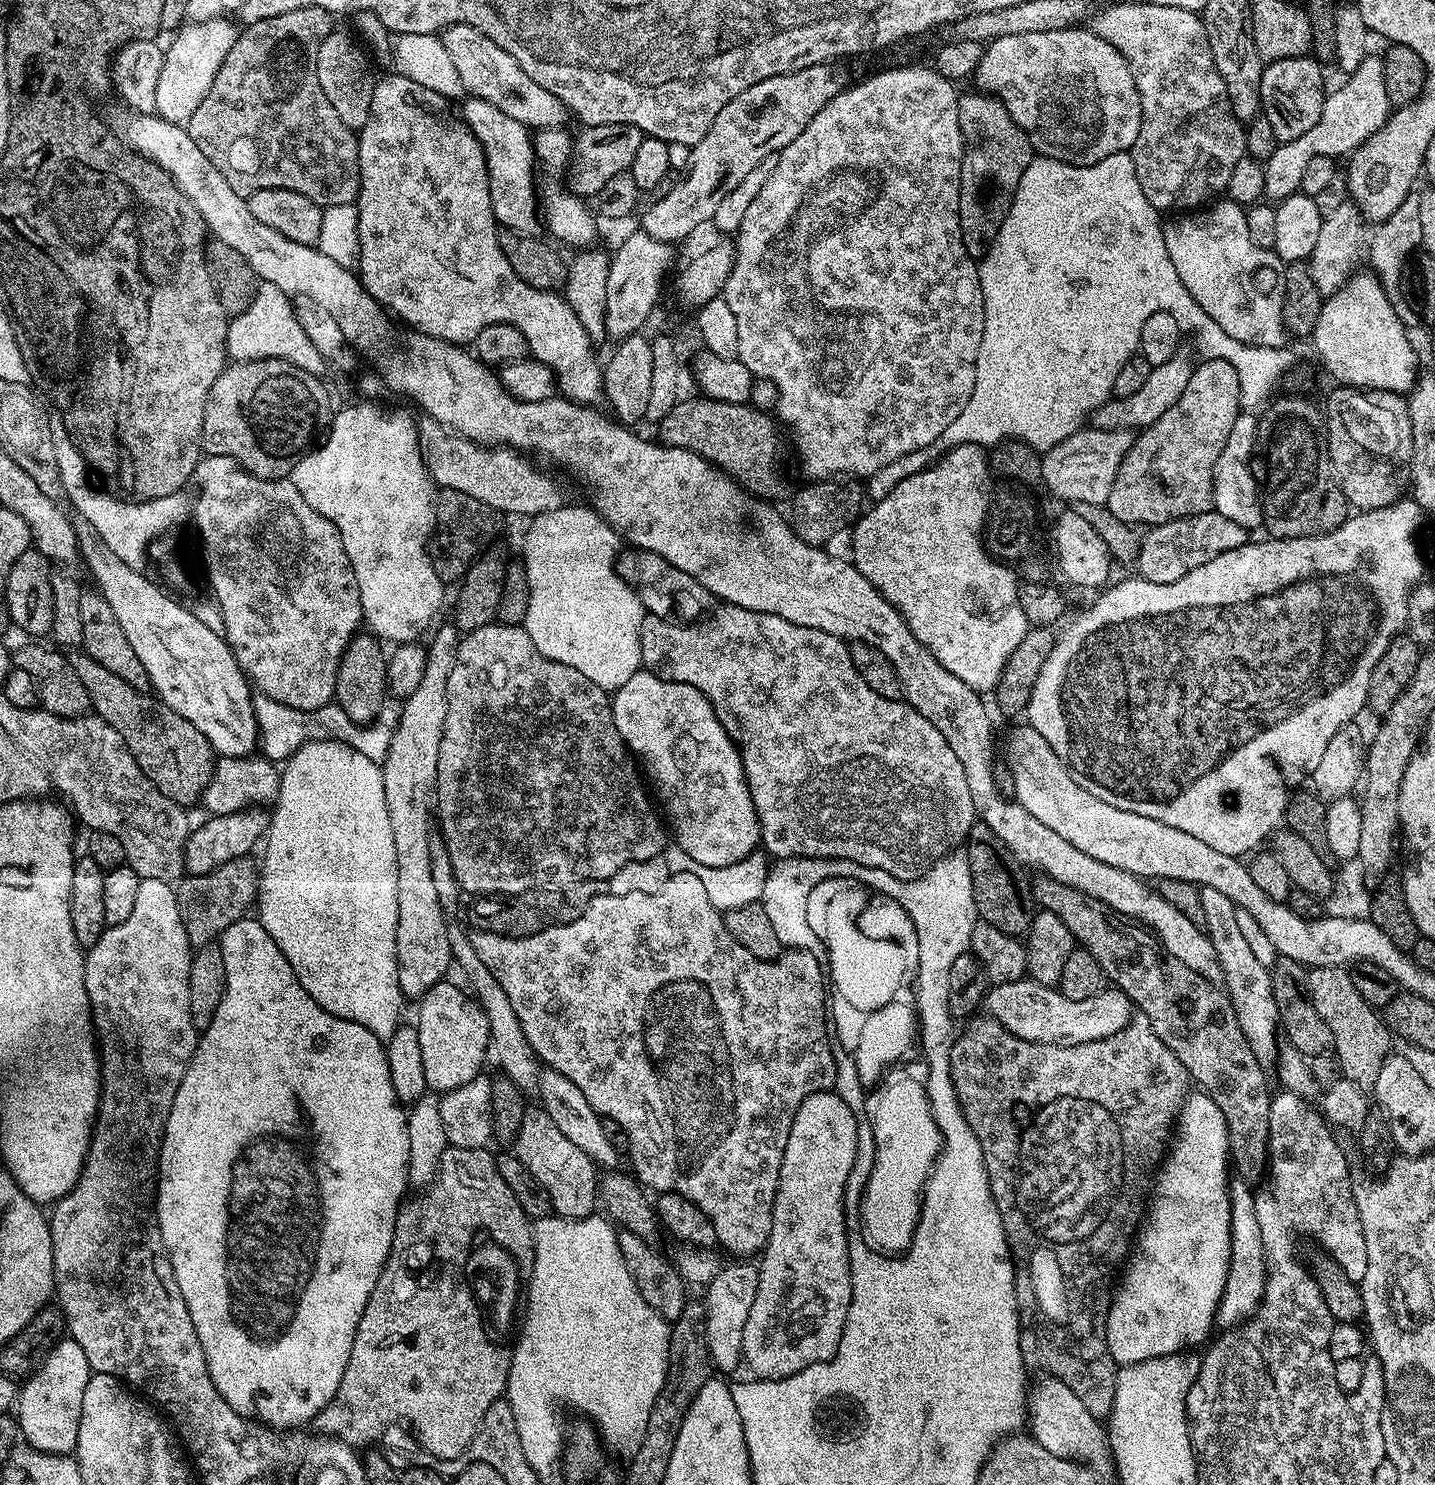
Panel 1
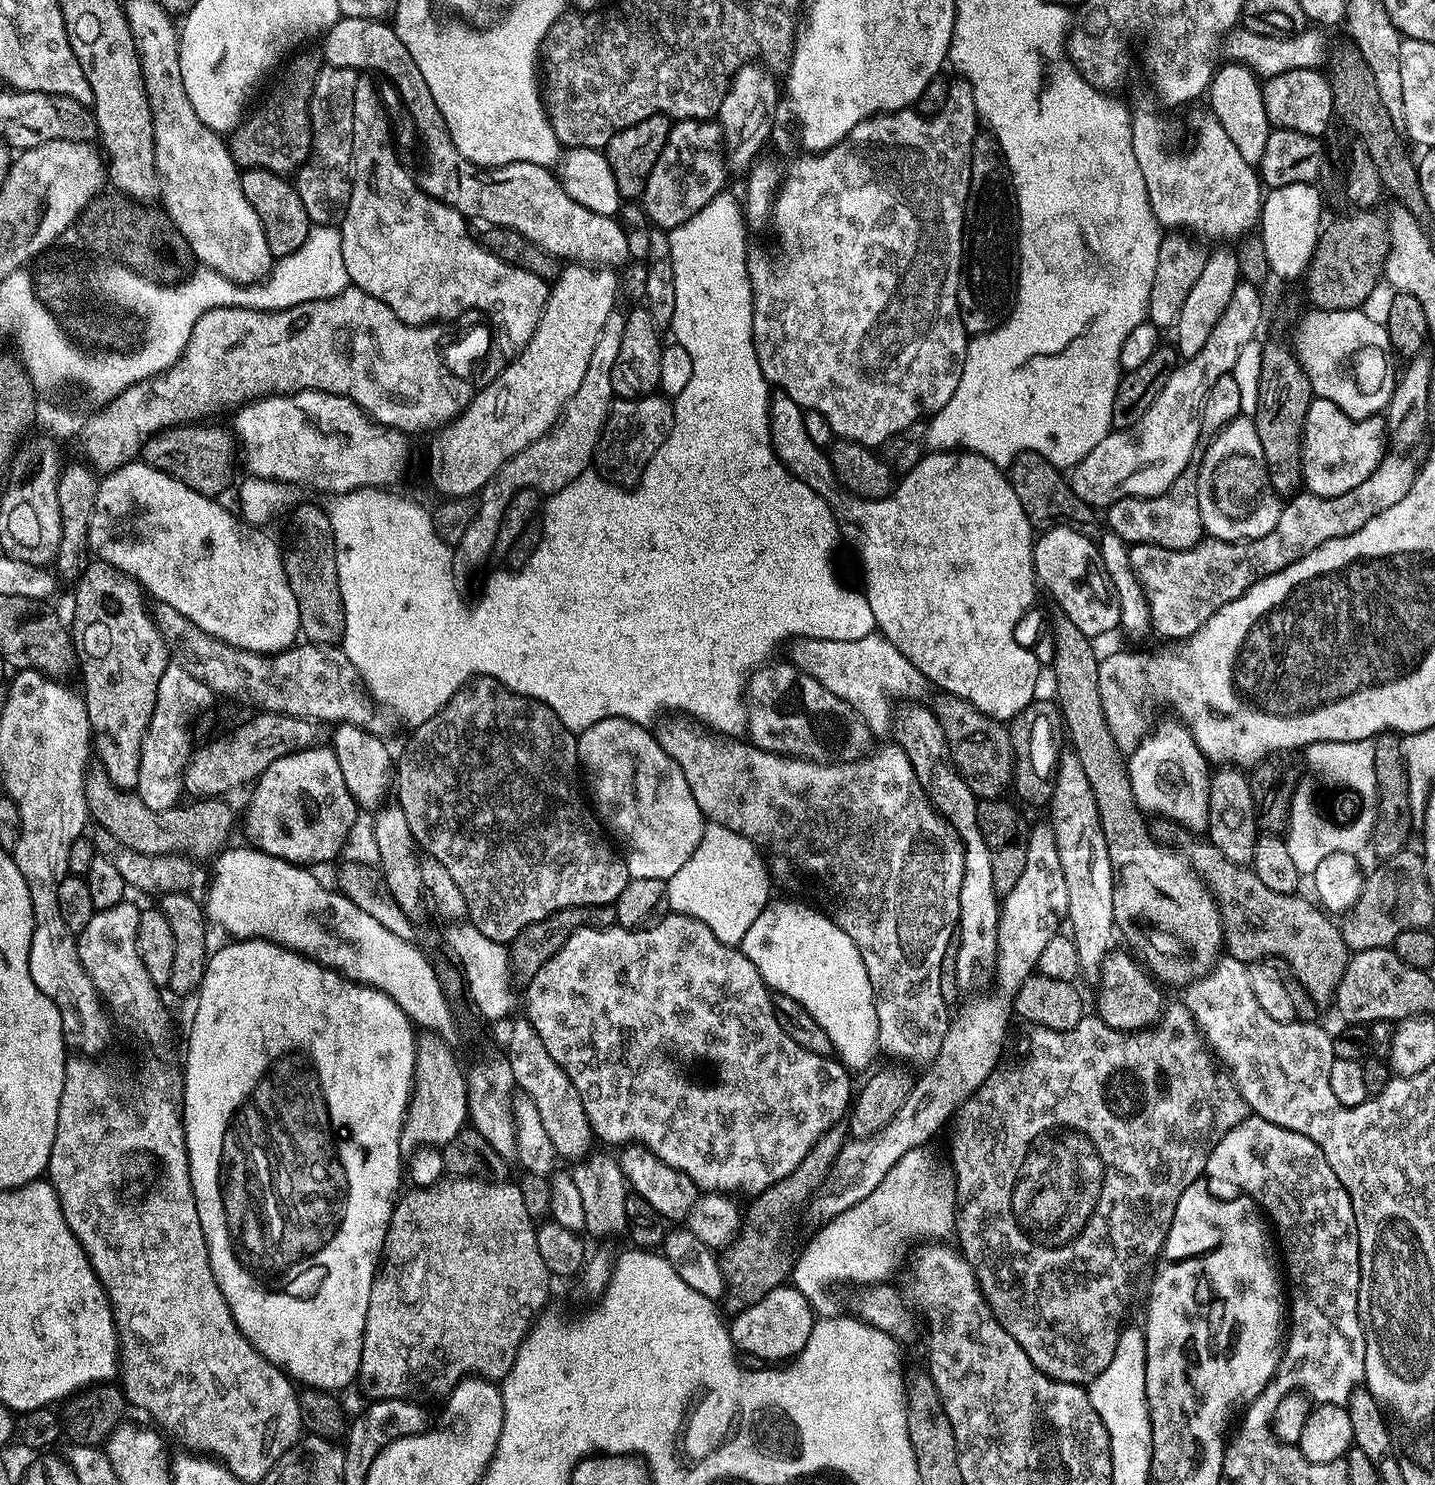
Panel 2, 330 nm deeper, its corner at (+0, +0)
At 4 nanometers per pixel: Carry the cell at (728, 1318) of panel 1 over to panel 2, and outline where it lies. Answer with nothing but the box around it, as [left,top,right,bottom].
[807,822,1067,1222]

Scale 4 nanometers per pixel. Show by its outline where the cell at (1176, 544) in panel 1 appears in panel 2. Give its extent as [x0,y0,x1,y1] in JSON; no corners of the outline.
[1128,454,1418,640]

